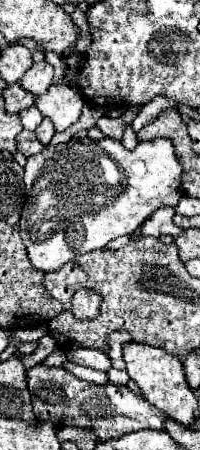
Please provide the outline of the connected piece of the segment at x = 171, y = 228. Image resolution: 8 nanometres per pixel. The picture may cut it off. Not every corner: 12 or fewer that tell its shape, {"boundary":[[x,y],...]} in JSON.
{"boundary":[[160,208],[144,222],[135,241],[145,236],[176,236],[170,208]]}

